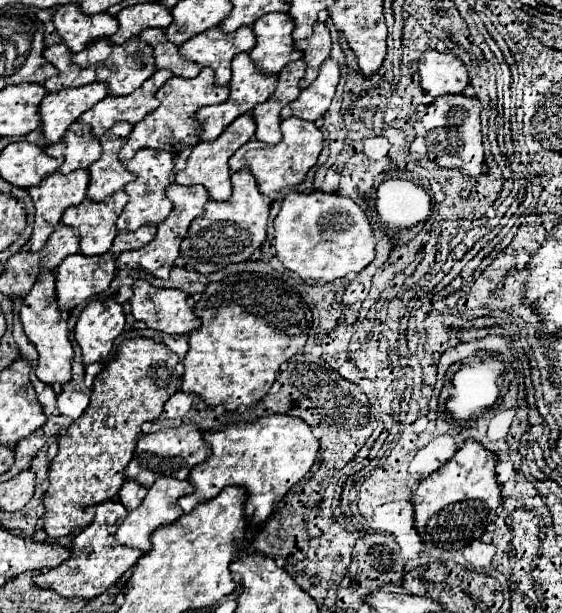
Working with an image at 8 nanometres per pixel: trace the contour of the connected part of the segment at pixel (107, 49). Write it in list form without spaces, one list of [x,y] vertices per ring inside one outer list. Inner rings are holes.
[[[134,37],[134,39],[128,39],[126,43],[122,45],[114,45],[110,43],[108,39],[98,39],[94,43],[90,43],[90,47],[82,49],[80,53],[74,53],[72,61],[78,65],[78,67],[88,67],[88,65],[94,65],[96,67],[96,73],[98,73],[98,81],[104,81],[108,83],[108,89],[110,89],[110,95],[130,95],[132,91],[136,91],[146,79],[150,79],[156,71],[154,67],[154,51],[152,47],[142,41],[140,37]]]

